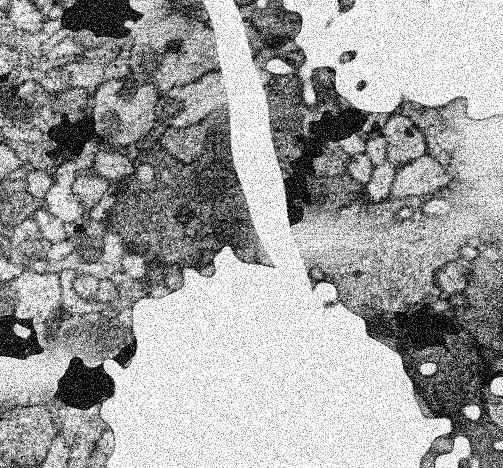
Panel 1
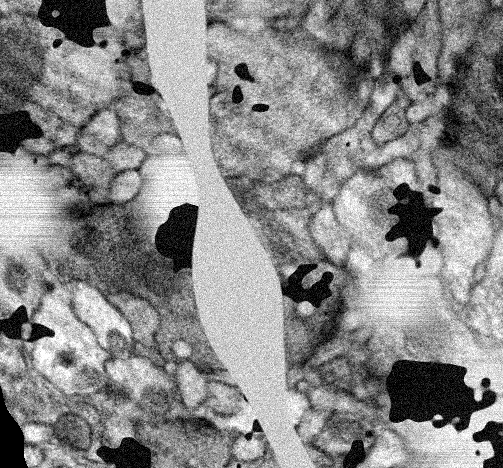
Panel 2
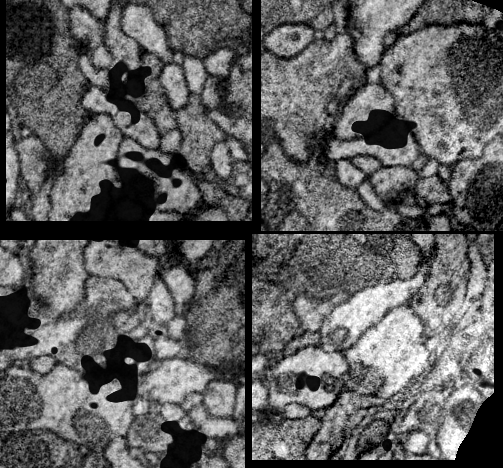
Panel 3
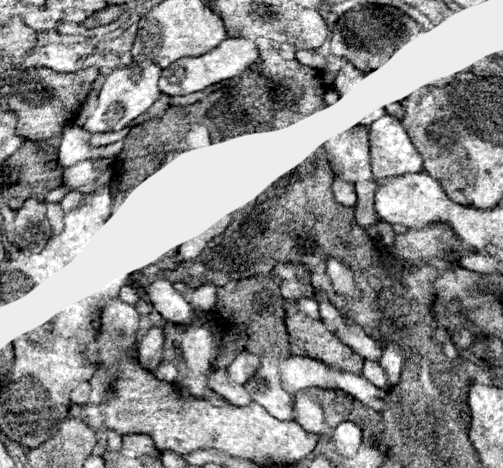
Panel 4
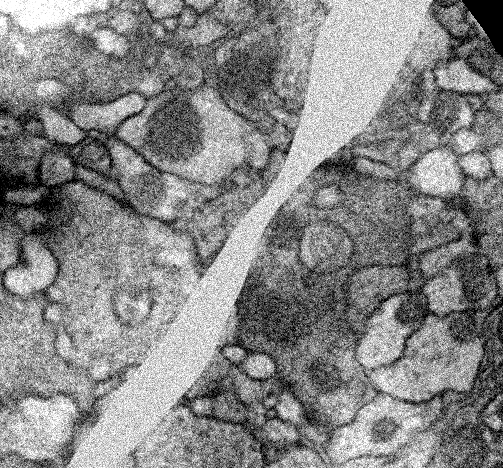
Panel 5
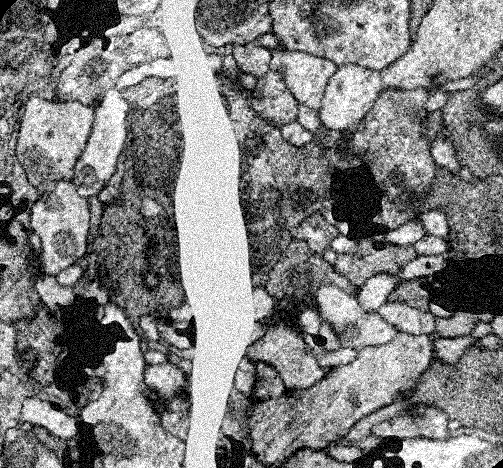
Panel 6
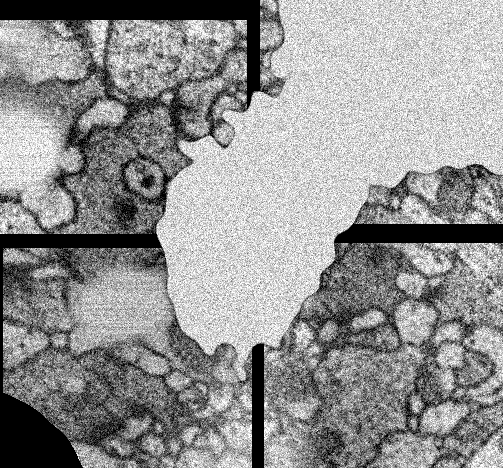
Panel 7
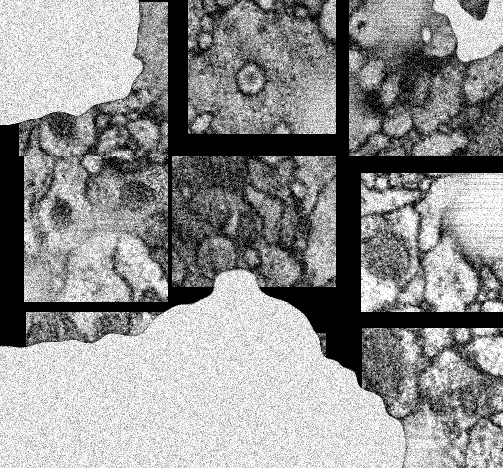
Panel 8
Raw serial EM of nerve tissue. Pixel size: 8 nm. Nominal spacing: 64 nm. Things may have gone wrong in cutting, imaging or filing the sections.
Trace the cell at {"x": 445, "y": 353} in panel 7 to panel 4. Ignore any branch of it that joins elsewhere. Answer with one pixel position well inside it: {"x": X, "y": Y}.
{"x": 56, "y": 216}

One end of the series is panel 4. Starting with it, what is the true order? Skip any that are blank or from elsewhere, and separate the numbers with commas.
4, 6, 3, 1, 2, 8, 5, 7

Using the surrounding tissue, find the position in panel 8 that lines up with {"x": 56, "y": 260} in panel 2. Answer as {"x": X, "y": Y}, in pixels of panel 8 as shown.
{"x": 104, "y": 208}

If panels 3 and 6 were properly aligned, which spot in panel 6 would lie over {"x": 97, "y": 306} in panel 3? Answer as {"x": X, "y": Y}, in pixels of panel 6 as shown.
{"x": 252, "y": 393}

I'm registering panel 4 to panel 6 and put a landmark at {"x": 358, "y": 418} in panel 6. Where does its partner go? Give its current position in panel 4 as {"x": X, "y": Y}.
{"x": 204, "y": 450}

